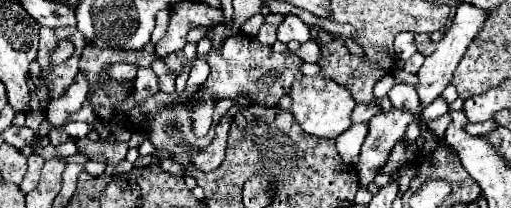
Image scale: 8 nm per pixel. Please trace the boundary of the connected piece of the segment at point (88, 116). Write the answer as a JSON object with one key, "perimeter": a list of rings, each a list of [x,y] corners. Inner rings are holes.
{"perimeter":[[[86,100],[82,108],[77,113],[69,116],[66,122],[62,125],[62,127],[64,127],[68,123],[75,122],[75,121],[86,122],[89,125],[93,126],[96,120],[97,117],[94,114],[92,108],[89,106],[89,101]]]}

